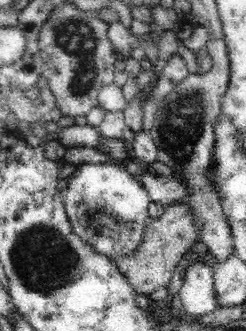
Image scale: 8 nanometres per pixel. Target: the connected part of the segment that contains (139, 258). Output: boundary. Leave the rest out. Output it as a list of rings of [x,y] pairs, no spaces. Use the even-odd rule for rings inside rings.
[[[183,202],[169,204],[159,219],[150,219],[143,229],[140,243],[130,253],[111,255],[111,261],[119,273],[127,278],[135,293],[149,297],[159,287],[169,285],[171,274],[176,267],[183,266],[190,254],[191,247],[198,242],[197,230],[193,224],[193,210]]]

